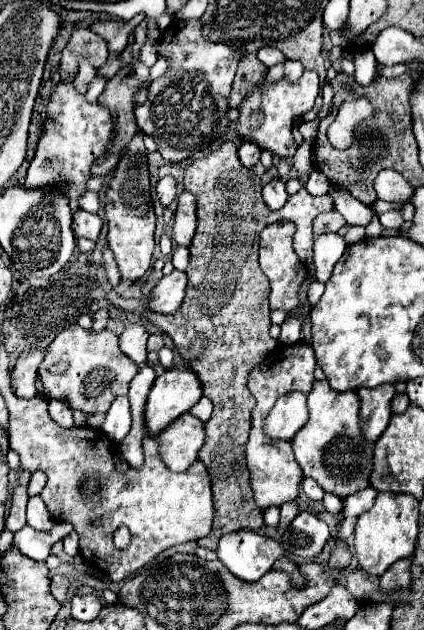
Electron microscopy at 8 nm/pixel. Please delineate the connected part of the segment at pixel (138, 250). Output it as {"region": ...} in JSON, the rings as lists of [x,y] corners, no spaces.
{"region":[[[142,131],[128,145],[106,189],[106,219],[108,219],[108,245],[114,251],[122,277],[130,281],[142,279],[152,267],[154,227],[156,227],[156,217],[150,201],[150,181],[148,181],[148,165],[146,165],[146,149],[142,143]]]}

